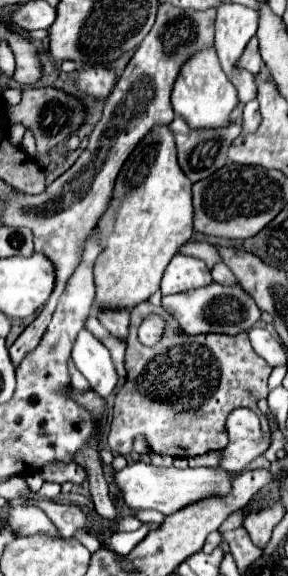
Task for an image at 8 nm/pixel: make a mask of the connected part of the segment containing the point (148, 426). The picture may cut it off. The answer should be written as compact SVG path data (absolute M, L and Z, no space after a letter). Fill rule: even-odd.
M140 302L132 310L130 318L130 332L128 332L128 348L126 348L126 382L116 394L114 400L114 418L112 418L112 428L108 434L108 446L112 452L118 452L122 456L132 452L134 438L144 436L146 444L150 450L158 454L170 454L174 458L194 458L212 450L224 450L226 446L226 430L224 430L224 420L226 416L240 406L246 406L258 414L262 432L270 432L266 416L258 410L258 400L266 398L268 390L268 376L272 368L264 358L260 358L254 348L250 346L248 334L240 332L238 336L226 336L226 334L198 334L198 336L176 336L174 330L178 328L178 322L174 322L166 310L156 308L148 302ZM150 314L158 314L166 320L168 328L164 336L160 338L158 344L144 346L138 342L138 328L142 320ZM148 394L160 394L164 400L152 400Z

